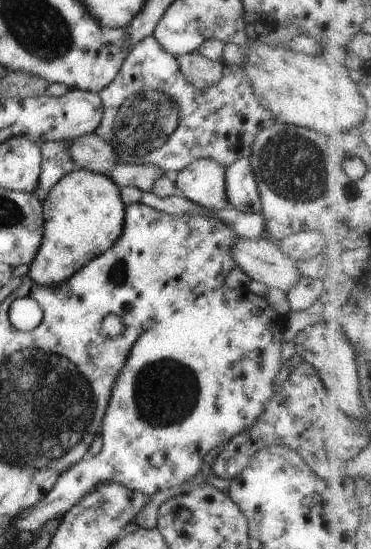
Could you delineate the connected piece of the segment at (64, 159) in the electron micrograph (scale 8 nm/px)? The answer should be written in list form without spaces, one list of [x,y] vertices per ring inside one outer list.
[[[64,141],[43,142],[39,145],[41,152],[40,174],[36,188],[31,192],[40,202],[48,189],[65,174],[79,166],[69,157]]]

